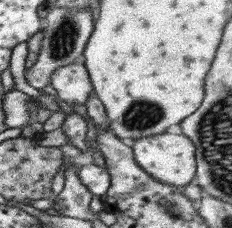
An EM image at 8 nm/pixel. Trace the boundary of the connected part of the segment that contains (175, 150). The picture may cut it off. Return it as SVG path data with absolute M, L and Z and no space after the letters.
M165 132L141 137L141 139L135 139L132 149L137 165L142 167L143 171L151 175L153 179L157 179L159 183L182 189L185 185L189 185L196 175L196 147L185 135L169 135Z

